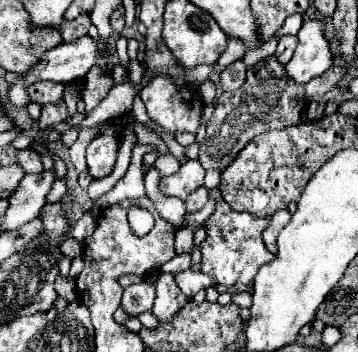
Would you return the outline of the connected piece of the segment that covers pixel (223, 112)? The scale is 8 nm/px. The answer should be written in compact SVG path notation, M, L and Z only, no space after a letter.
M268 56L248 68L248 78L242 88L236 92L224 92L214 106L214 114L206 126L206 138L200 144L198 162L210 170L224 170L228 162L232 162L238 152L256 136L270 130L280 130L294 126L302 120L302 112L306 110L308 100L304 98L304 88L292 84L284 66L276 60L276 56Z

